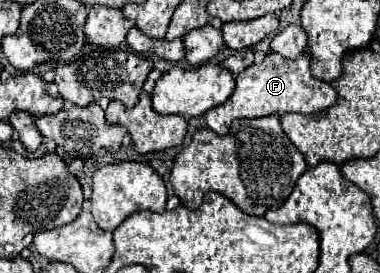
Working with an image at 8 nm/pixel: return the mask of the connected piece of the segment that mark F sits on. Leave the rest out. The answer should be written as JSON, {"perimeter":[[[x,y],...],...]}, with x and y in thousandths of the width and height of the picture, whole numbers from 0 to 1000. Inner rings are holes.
{"perimeter":[[[705,194],[684,238],[647,245],[647,260],[637,260],[621,282],[621,326],[616,326],[611,355],[595,377],[584,377],[579,392],[563,392],[537,421],[547,465],[574,495],[595,495],[600,465],[616,436],[700,429],[716,414],[742,421],[758,407],[832,414],[832,407],[863,399],[884,370],[889,341],[868,304],[837,297],[821,282],[816,216],[821,209],[811,194],[795,194],[779,216],[742,216],[742,201]]]}

